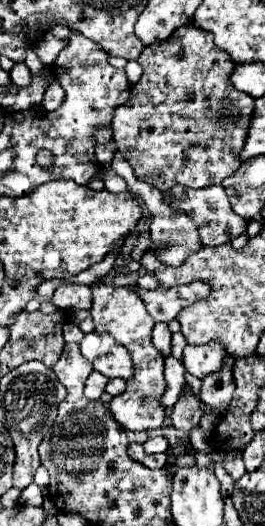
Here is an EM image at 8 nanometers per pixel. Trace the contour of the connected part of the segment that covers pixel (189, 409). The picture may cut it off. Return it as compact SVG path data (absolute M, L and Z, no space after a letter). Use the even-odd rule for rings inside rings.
M181 391L181 397L179 401L175 403L173 411L171 411L171 421L173 421L173 427L177 429L183 429L183 431L191 431L199 425L201 421L201 401L193 395L193 391Z

